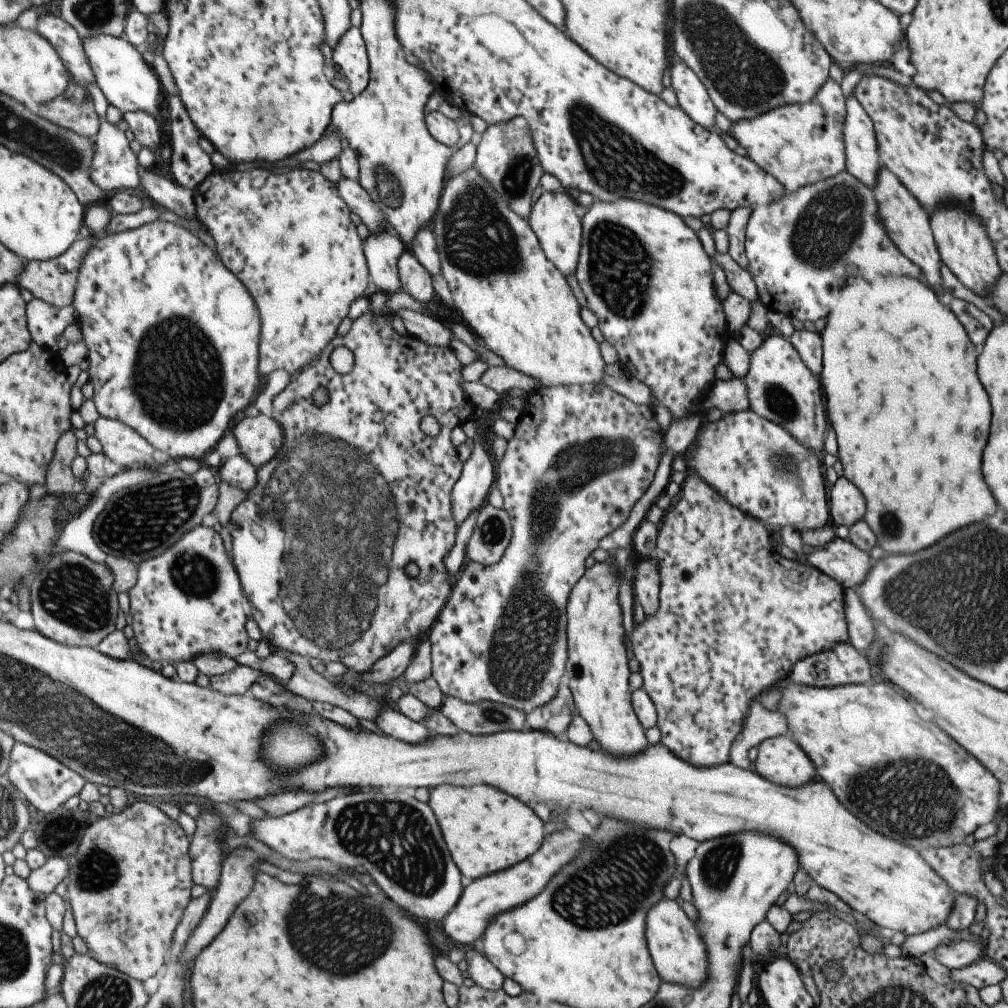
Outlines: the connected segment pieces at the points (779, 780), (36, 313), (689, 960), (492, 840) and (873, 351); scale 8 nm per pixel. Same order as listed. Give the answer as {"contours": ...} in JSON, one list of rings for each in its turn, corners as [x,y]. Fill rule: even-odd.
{"contours":[[[[785,735],[762,740],[752,764],[761,778],[787,788],[803,786],[815,776],[815,768],[805,751]]],[[[33,297],[25,302],[25,318],[30,337],[37,346],[58,351],[57,338],[69,324],[75,323],[75,308],[72,304],[55,308]]],[[[661,898],[645,914],[645,938],[654,969],[660,980],[687,988],[699,988],[707,980],[707,952],[691,921],[675,900]]],[[[437,786],[429,794],[429,808],[437,818],[453,864],[469,880],[511,868],[531,856],[545,835],[544,822],[531,807],[491,786]]],[[[893,276],[893,278],[877,278],[871,282],[865,280],[849,280],[847,286],[839,288],[835,294],[835,302],[826,316],[824,328],[819,332],[821,344],[823,344],[823,368],[821,369],[820,385],[822,394],[825,394],[825,412],[827,420],[837,436],[837,446],[839,446],[839,462],[843,464],[843,476],[855,484],[855,488],[863,494],[865,498],[865,514],[863,520],[867,526],[871,526],[871,532],[875,534],[875,546],[880,546],[881,550],[887,554],[911,554],[923,548],[929,548],[935,544],[939,538],[967,526],[981,522],[995,510],[995,500],[989,494],[981,474],[981,450],[985,448],[987,440],[987,428],[989,428],[989,400],[985,390],[981,388],[977,380],[977,370],[975,370],[975,350],[957,322],[957,318],[951,310],[945,310],[939,300],[931,294],[925,284],[913,280],[913,278],[903,278],[903,276]],[[855,286],[861,286],[859,302],[855,302]]]]}

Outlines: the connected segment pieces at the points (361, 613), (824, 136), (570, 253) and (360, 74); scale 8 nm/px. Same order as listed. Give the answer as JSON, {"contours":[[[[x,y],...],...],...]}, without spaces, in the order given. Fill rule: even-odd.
{"contours":[[[[366,310],[351,322],[350,329],[344,336],[334,336],[327,342],[317,358],[314,358],[311,364],[301,372],[292,376],[287,386],[273,398],[271,417],[283,430],[283,447],[269,462],[257,468],[255,486],[251,490],[246,490],[247,498],[243,498],[243,502],[235,506],[226,524],[232,542],[232,563],[236,568],[243,594],[249,603],[253,620],[259,627],[262,639],[269,642],[272,651],[275,653],[279,650],[295,652],[295,654],[310,657],[314,662],[341,662],[348,671],[356,674],[367,672],[374,662],[378,662],[379,658],[385,656],[403,640],[412,640],[415,634],[425,632],[436,619],[437,613],[451,592],[444,558],[453,546],[457,530],[455,520],[451,516],[452,496],[450,494],[461,474],[463,461],[458,457],[458,448],[453,446],[449,436],[454,426],[473,420],[473,410],[475,410],[473,402],[460,387],[463,383],[460,375],[463,364],[455,358],[449,344],[431,346],[427,342],[413,339],[408,334],[401,336],[391,326],[393,317],[394,315],[388,312],[374,314],[371,310]],[[337,346],[346,347],[353,354],[353,367],[348,373],[339,374],[329,364],[329,354]],[[319,386],[329,392],[327,402],[323,406],[315,406],[311,402],[311,394]],[[427,414],[432,415],[439,424],[440,431],[435,436],[428,436],[419,428],[421,418]],[[408,563],[414,563],[417,566],[416,577],[408,577],[405,574],[404,570]]],[[[831,74],[809,102],[777,106],[773,110],[767,110],[765,114],[757,114],[755,118],[743,118],[737,122],[730,122],[728,130],[737,146],[741,146],[746,151],[749,160],[767,174],[772,175],[781,186],[791,192],[802,186],[837,176],[839,172],[845,171],[846,159],[842,135],[845,99],[841,94],[839,83],[838,78]]],[[[560,189],[556,191],[543,190],[537,200],[533,202],[531,214],[527,220],[537,237],[545,258],[559,270],[559,274],[563,274],[563,276],[571,274],[577,264],[581,240],[579,208],[575,200],[567,192]]],[[[347,28],[347,32],[337,40],[332,49],[331,58],[345,76],[348,91],[353,96],[359,94],[367,86],[369,62],[358,28]]]]}

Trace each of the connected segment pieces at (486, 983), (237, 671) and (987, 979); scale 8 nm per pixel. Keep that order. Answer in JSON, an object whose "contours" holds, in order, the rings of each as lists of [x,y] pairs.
{"contours":[[[[468,949],[465,951],[464,959],[467,963],[467,974],[469,974],[468,982],[480,986],[487,992],[501,989],[504,976],[483,954],[479,954],[474,949]]],[[[245,665],[235,666],[225,674],[208,677],[208,687],[225,696],[243,695],[243,692],[246,692],[253,684],[253,680],[257,678],[257,672],[257,669]]],[[[977,958],[969,966],[957,968],[949,971],[949,978],[955,984],[969,984],[979,990],[991,985],[999,985],[999,982],[1005,978],[1006,972],[993,964],[987,958]]]]}

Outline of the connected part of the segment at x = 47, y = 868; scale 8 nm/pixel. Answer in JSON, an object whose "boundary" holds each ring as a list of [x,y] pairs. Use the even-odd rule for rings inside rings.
{"boundary":[[[51,857],[45,859],[37,870],[30,870],[25,882],[27,882],[29,890],[33,890],[37,895],[48,895],[53,893],[53,888],[59,882],[65,881],[67,874],[69,874],[68,859]]]}

